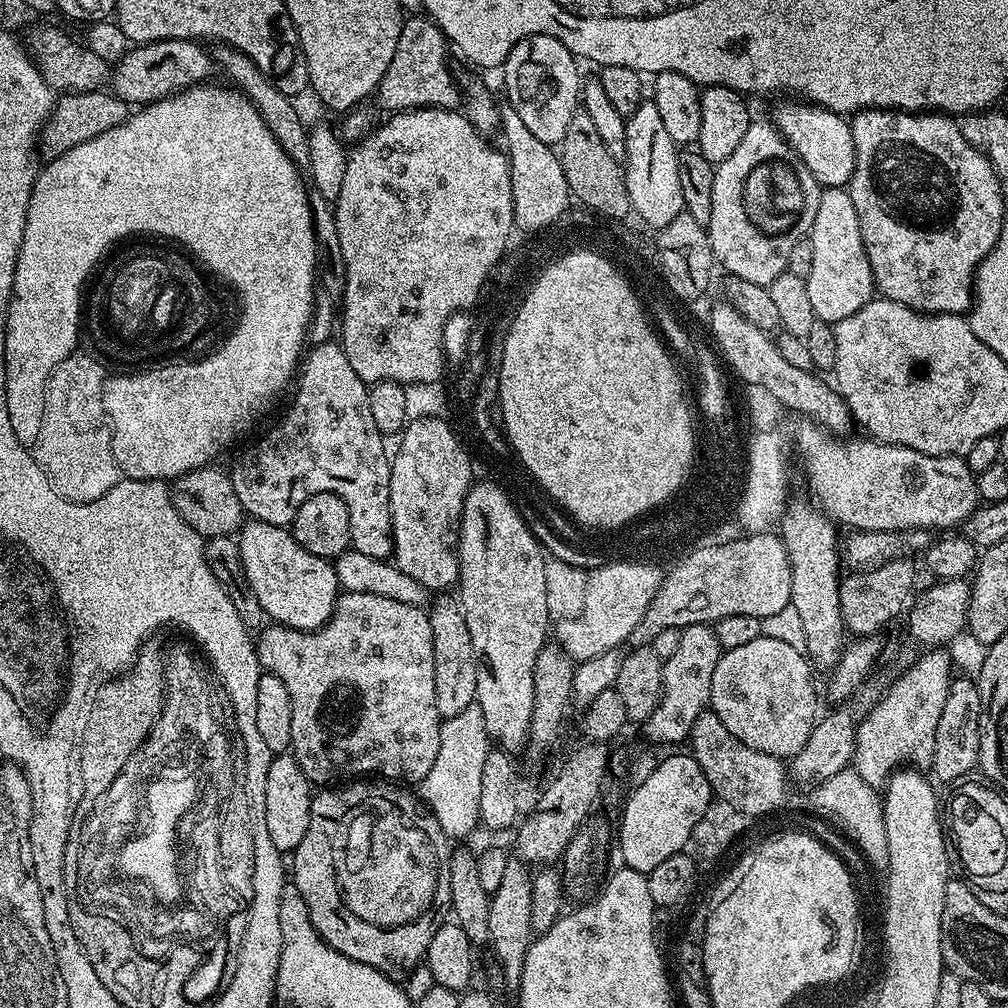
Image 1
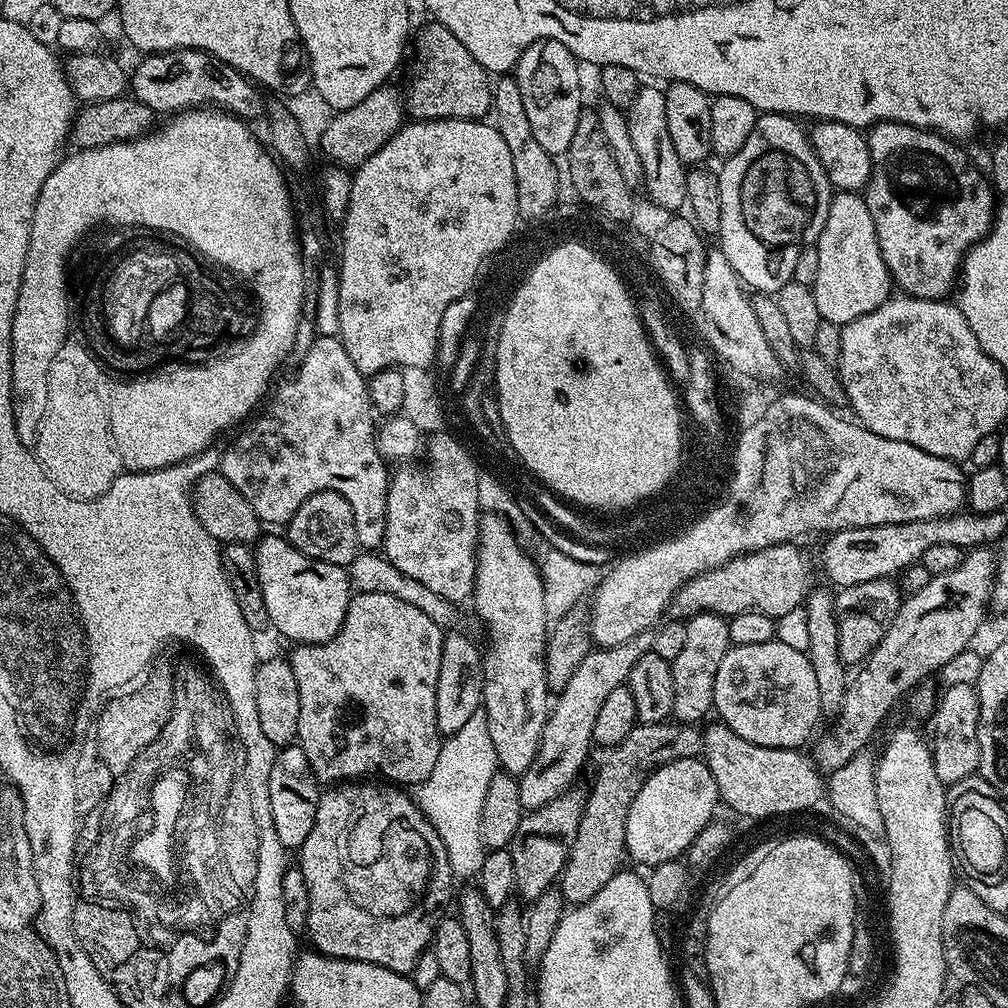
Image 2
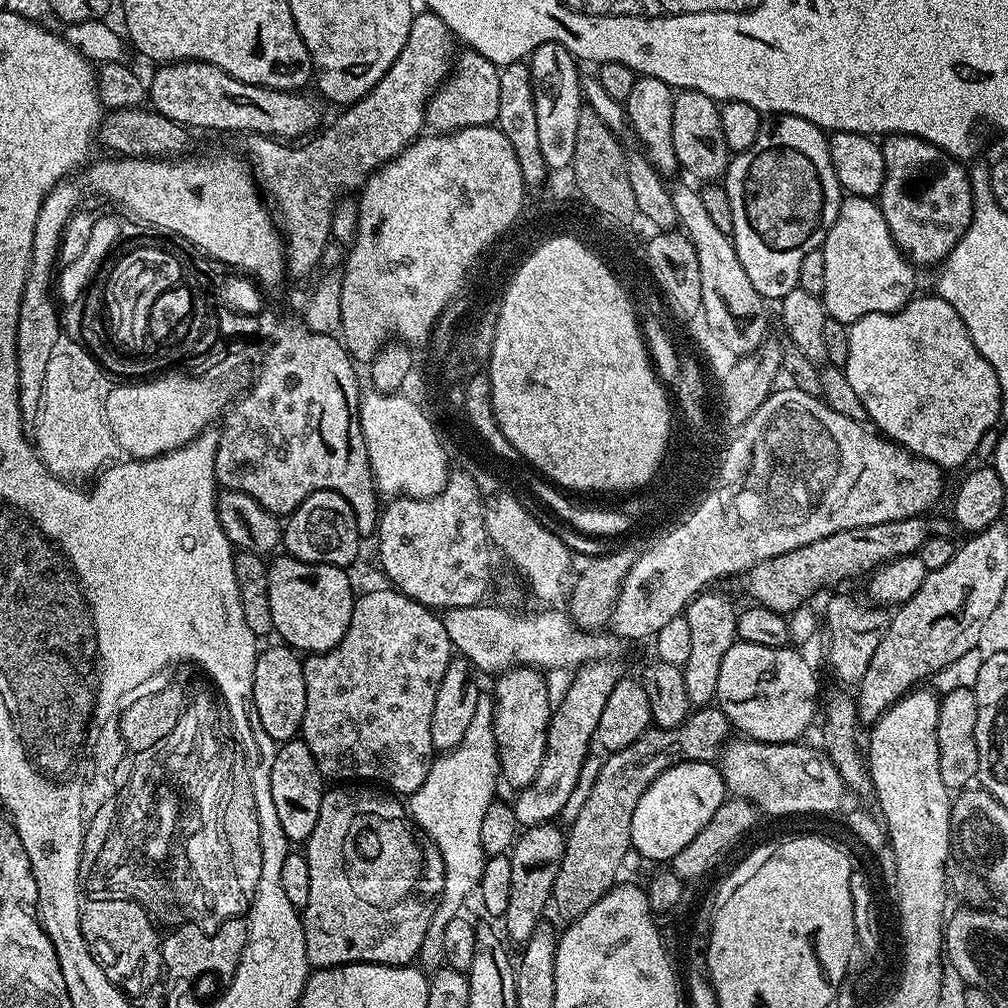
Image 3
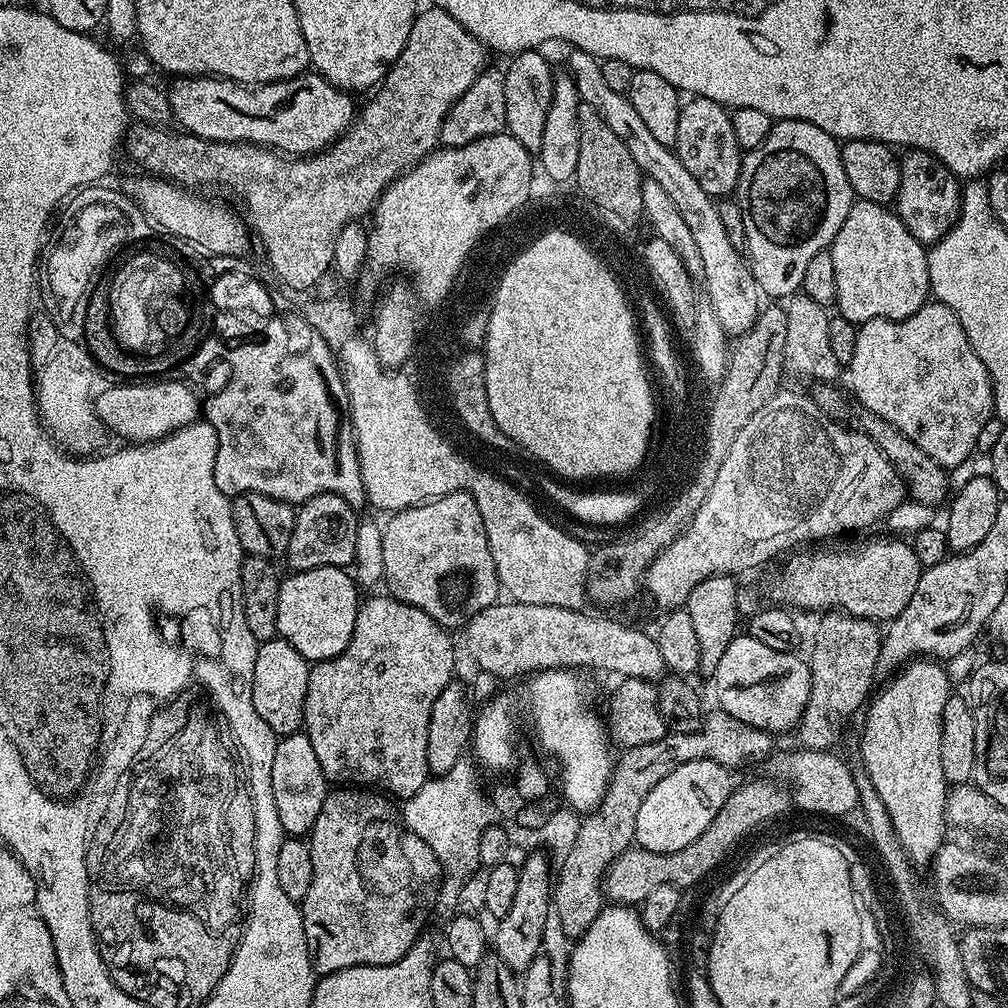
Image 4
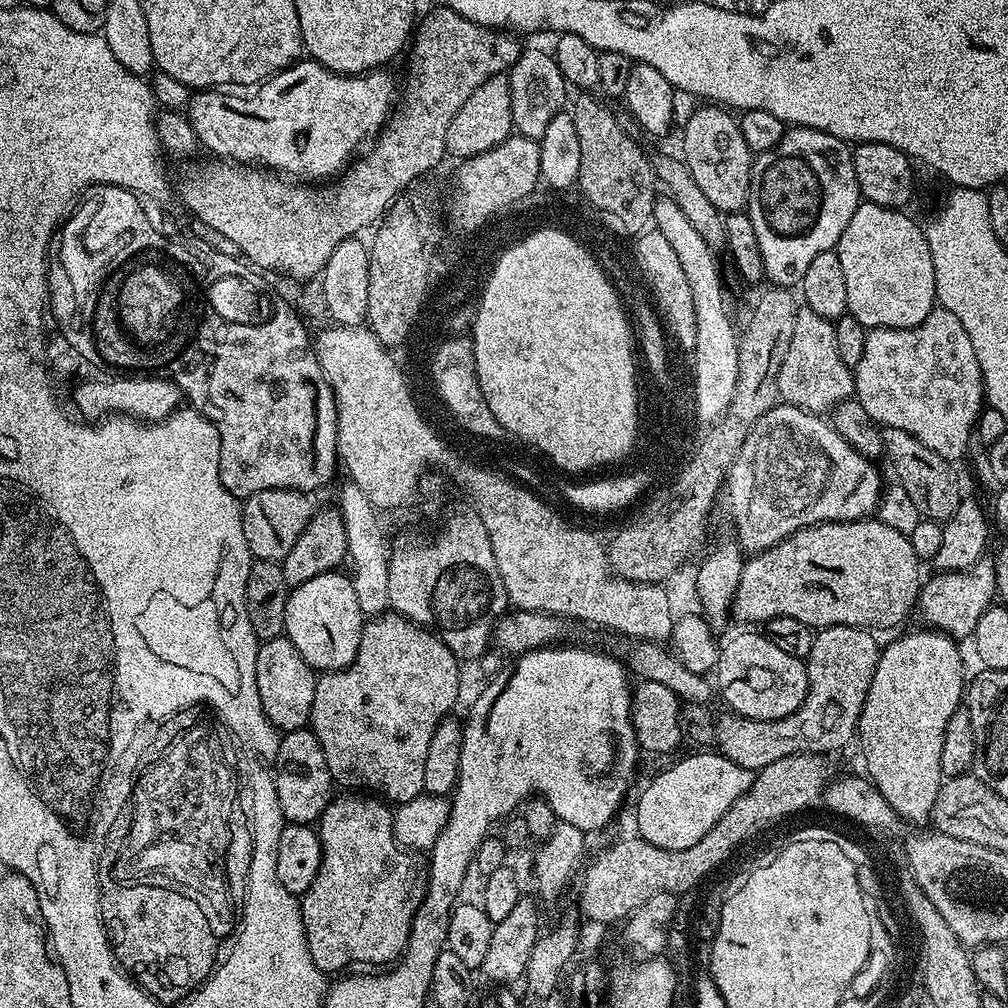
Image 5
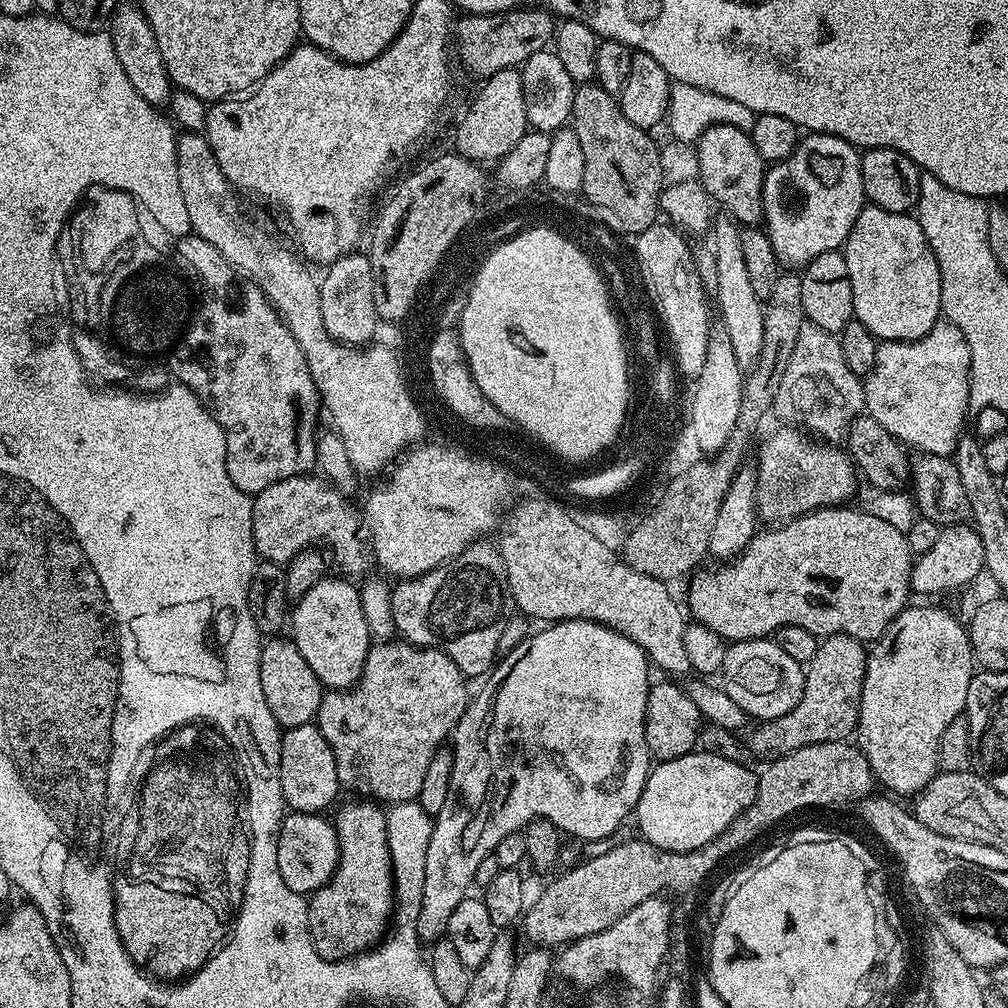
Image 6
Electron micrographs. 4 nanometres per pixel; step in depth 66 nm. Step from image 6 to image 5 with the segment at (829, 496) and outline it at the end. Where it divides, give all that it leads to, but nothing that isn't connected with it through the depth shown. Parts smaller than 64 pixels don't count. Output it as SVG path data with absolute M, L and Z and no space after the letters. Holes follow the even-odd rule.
M780 402L762 414L752 432L746 434L746 442L742 442L724 480L722 508L724 504L729 518L736 523L734 536L740 547L754 552L764 551L799 528L871 517L877 511L882 495L880 472L876 467L868 457L854 450L842 434L835 432L823 415Z

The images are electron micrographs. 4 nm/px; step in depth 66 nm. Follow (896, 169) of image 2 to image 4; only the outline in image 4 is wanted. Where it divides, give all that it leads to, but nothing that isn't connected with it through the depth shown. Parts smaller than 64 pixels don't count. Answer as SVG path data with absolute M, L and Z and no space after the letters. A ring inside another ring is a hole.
M915 150L907 153L908 157L900 160L900 189L894 201L894 211L900 217L901 222L918 238L918 242L925 246L931 246L940 240L954 226L954 222L960 219L960 190L961 181L952 173L945 164L935 160L930 154Z

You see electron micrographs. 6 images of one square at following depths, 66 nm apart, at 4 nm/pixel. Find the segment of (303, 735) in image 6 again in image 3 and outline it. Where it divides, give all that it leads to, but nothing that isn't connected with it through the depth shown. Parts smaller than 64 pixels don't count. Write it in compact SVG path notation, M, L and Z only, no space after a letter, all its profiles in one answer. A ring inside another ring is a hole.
M300 738L283 741L276 749L274 766L270 770L270 794L274 798L278 822L282 822L288 841L306 842L310 838L318 822L318 810L325 791L326 781L314 762L314 754L310 754L310 746L306 746Z

